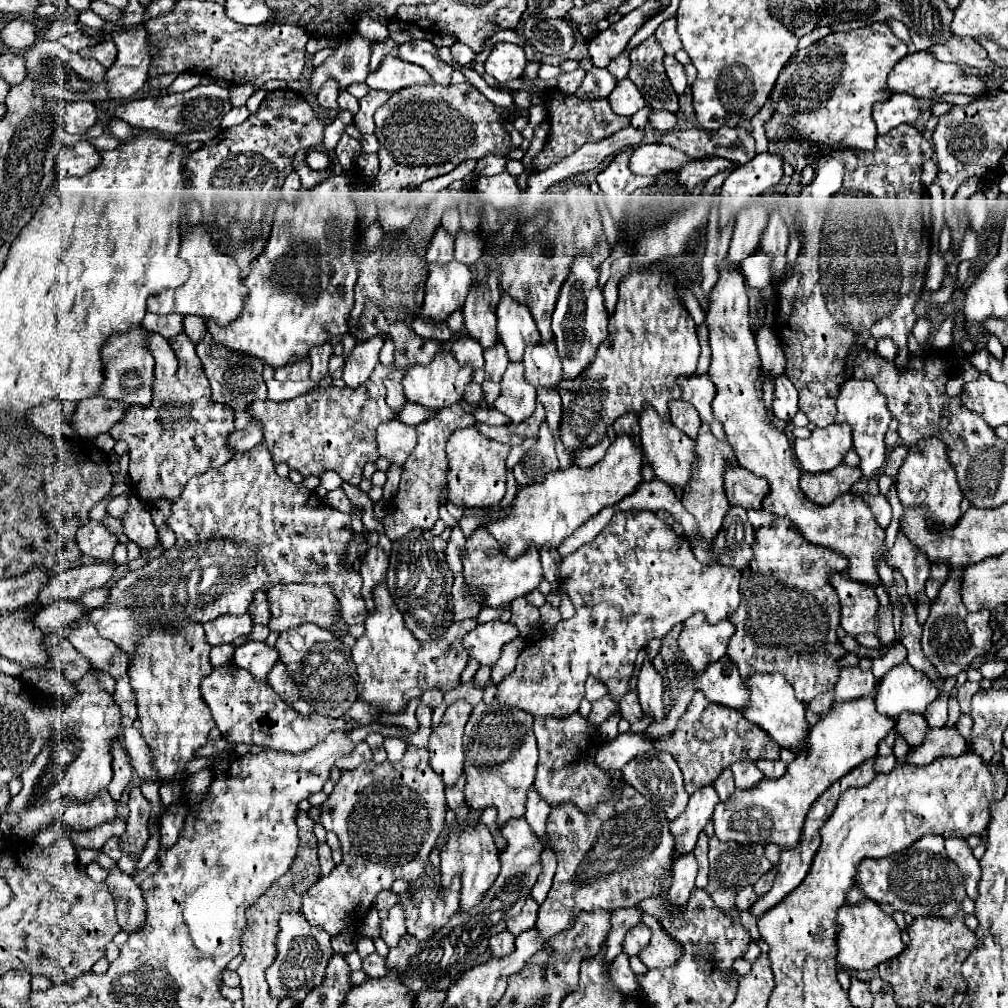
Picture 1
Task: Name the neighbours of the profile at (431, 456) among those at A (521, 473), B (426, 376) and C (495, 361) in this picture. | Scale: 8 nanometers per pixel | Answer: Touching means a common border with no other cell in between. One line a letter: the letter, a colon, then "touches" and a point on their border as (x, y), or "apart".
A: apart
B: touches (446, 406)
C: apart

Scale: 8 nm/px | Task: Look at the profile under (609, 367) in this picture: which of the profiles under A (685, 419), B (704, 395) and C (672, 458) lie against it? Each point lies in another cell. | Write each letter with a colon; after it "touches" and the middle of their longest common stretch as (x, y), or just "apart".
A: touches (668, 409)
B: touches (678, 384)
C: touches (654, 411)

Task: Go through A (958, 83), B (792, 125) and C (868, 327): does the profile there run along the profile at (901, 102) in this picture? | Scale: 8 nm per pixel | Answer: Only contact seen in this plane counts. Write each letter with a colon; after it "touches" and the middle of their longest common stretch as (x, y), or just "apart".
A: touches (908, 94)
B: touches (872, 115)
C: touches (895, 127)

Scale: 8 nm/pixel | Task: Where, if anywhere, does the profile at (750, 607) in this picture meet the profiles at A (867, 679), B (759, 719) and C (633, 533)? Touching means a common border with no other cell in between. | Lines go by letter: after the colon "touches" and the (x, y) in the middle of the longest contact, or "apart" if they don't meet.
A: touches (837, 678)
B: touches (784, 678)
C: touches (739, 593)

